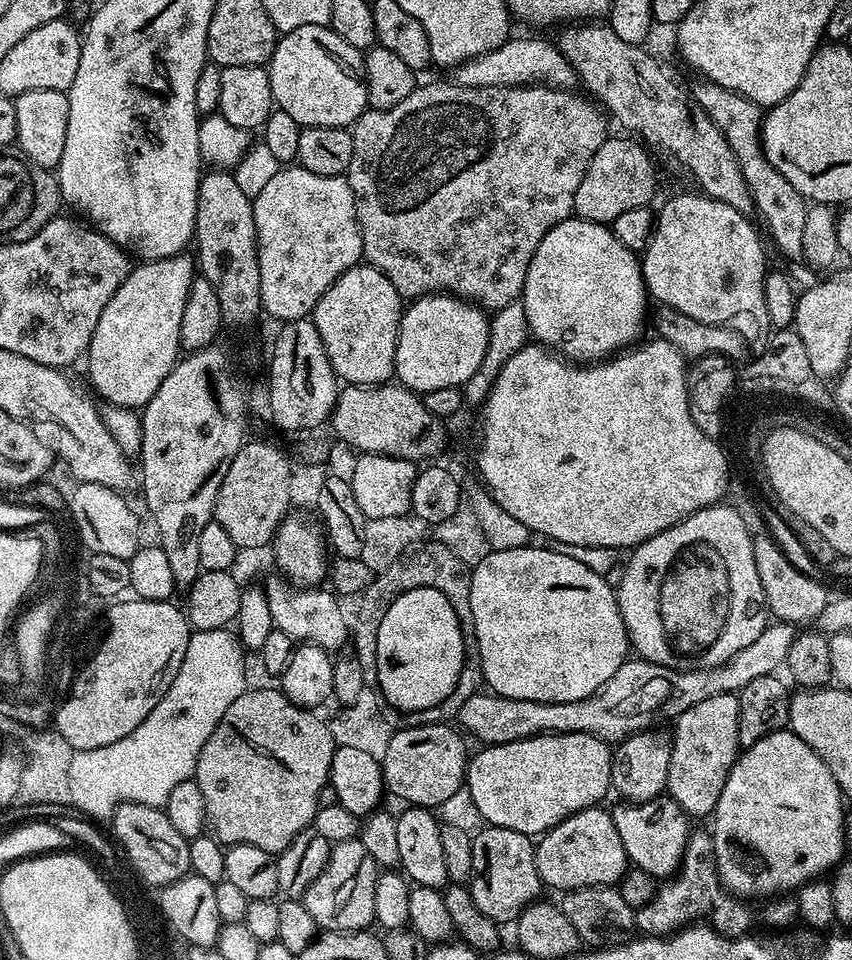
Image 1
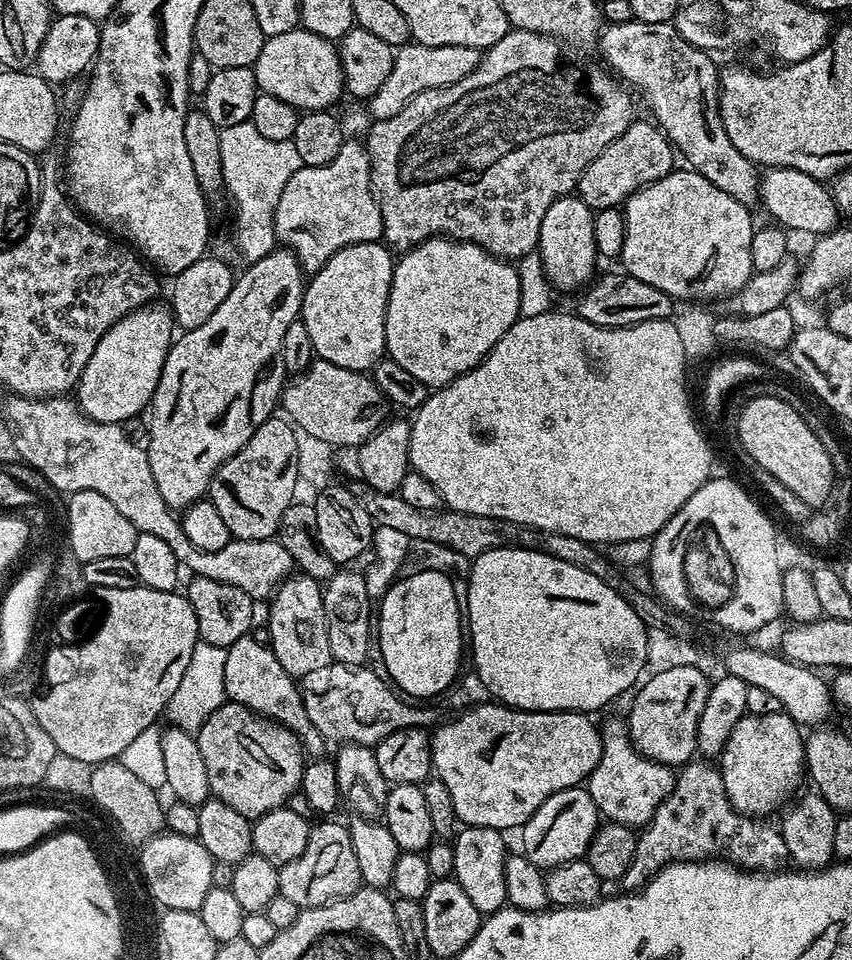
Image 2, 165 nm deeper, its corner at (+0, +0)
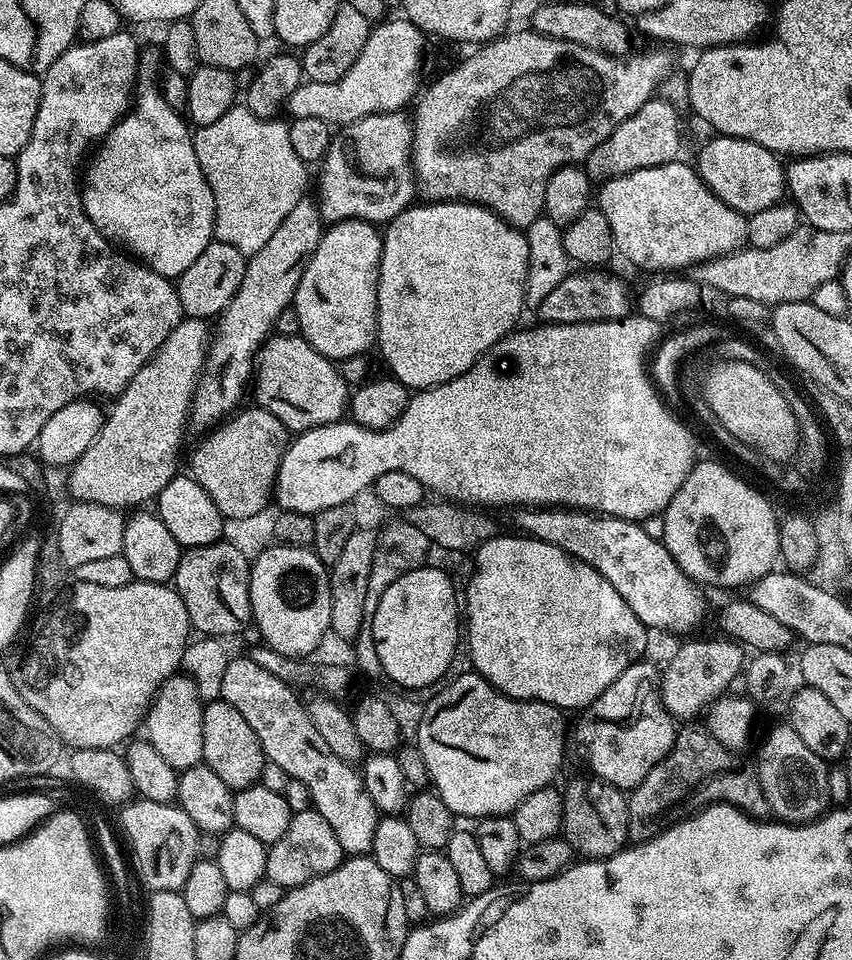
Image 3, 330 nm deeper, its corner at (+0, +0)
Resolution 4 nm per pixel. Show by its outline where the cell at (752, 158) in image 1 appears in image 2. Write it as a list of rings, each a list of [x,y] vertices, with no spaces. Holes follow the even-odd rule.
[[[627,20],[621,24],[608,24],[607,27],[601,31],[598,37],[598,45],[600,44],[600,52],[604,55],[603,63],[607,65],[609,69],[621,81],[627,82],[633,89],[637,88],[638,91],[644,95],[644,100],[648,103],[648,108],[652,113],[650,113],[651,119],[659,126],[664,135],[668,137],[672,142],[672,147],[677,153],[680,152],[684,155],[684,160],[689,169],[698,174],[702,174],[702,178],[706,178],[706,182],[714,182],[714,186],[718,186],[718,190],[726,190],[726,194],[730,194],[730,198],[734,198],[739,204],[745,206],[752,206],[752,203],[759,201],[761,199],[760,194],[760,177],[761,173],[758,171],[757,165],[753,164],[752,161],[747,160],[745,156],[741,154],[738,150],[738,146],[734,146],[734,142],[730,142],[730,134],[726,134],[726,126],[722,126],[722,118],[720,117],[720,73],[721,69],[716,68],[716,64],[711,55],[705,52],[703,48],[694,46],[690,42],[686,42],[686,38],[682,38],[682,34],[678,34],[675,23],[663,24],[662,22],[638,22],[637,20]]]

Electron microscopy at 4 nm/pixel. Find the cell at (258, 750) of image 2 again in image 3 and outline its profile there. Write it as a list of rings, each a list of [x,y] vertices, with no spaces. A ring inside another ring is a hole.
[[[223,698],[209,700],[204,704],[204,721],[202,722],[203,763],[207,764],[226,786],[233,790],[248,788],[261,779],[260,771],[266,768],[266,757],[254,730]]]

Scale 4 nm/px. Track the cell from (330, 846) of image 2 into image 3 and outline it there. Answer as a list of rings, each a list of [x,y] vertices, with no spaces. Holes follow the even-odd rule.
[[[308,807],[304,812],[293,815],[286,834],[282,834],[282,838],[268,848],[264,874],[287,890],[302,886],[322,874],[330,874],[330,870],[337,868],[345,859],[346,854],[338,837],[334,835],[334,830],[330,830],[330,822],[326,822],[326,818],[322,818],[315,808]]]

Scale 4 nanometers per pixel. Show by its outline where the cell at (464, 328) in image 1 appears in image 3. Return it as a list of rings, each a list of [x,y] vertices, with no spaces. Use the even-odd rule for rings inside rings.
[[[420,202],[409,206],[389,220],[382,232],[384,245],[380,259],[380,277],[376,287],[376,338],[378,349],[384,355],[393,377],[409,390],[433,388],[439,384],[458,378],[463,372],[468,372],[470,366],[476,364],[477,358],[483,356],[517,327],[516,319],[520,311],[525,311],[524,291],[526,290],[526,274],[528,273],[528,237],[519,228],[513,228],[506,221],[495,216],[488,208],[480,204],[465,204],[463,202]]]

